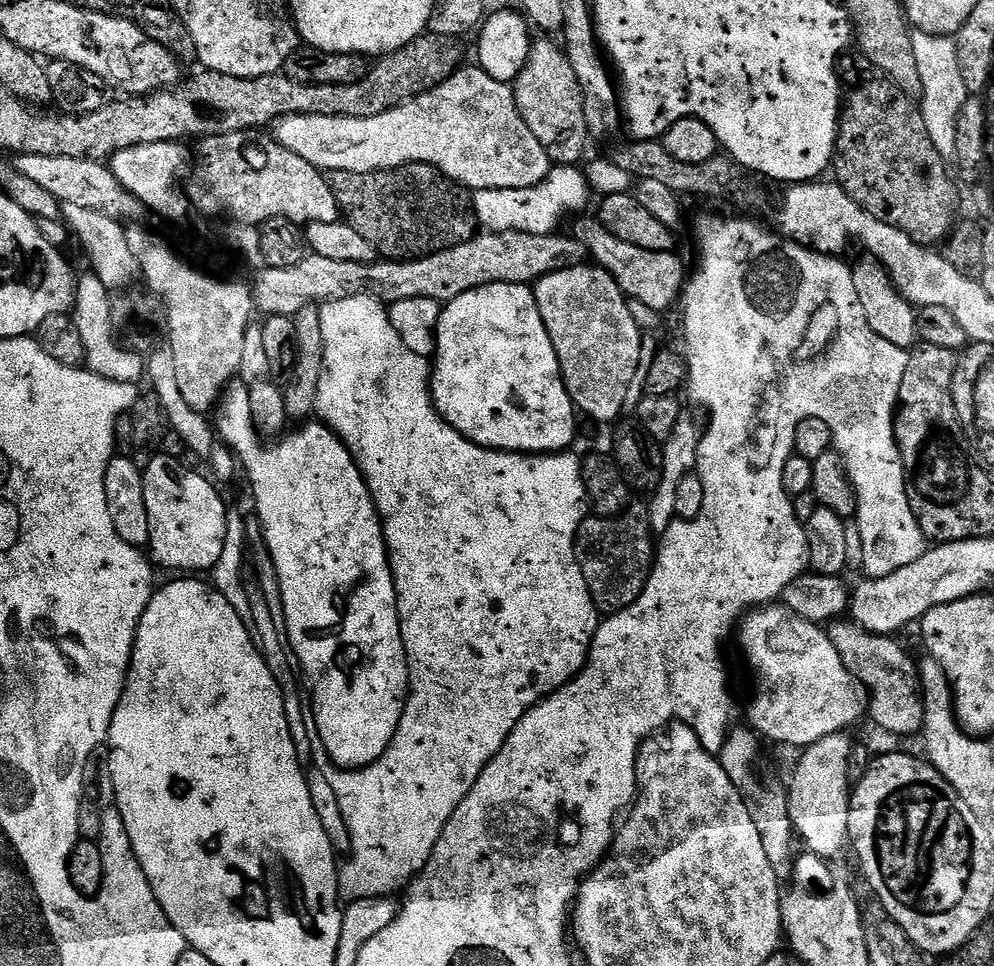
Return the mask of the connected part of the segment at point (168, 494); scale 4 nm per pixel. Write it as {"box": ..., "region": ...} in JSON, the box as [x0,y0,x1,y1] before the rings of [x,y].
{"box":[143,455,230,574],"region":[[[153,455],[143,469],[146,514],[150,514],[151,559],[164,568],[177,568],[180,574],[207,573],[222,558],[224,539],[230,531],[224,500],[216,493],[217,485],[211,479],[199,476],[172,456],[162,455]]]}

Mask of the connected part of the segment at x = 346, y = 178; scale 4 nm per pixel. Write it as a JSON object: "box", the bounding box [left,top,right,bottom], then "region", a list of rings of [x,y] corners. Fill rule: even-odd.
{"box":[330,164,478,260],"region":[[[403,164],[397,168],[381,168],[378,172],[333,172],[330,183],[343,219],[362,238],[376,245],[381,257],[389,260],[421,260],[423,256],[462,246],[477,235],[478,213],[472,205],[473,193],[429,164]]]}

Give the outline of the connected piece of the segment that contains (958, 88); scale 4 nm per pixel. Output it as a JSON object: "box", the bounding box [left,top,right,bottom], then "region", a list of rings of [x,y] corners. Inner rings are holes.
{"box":[912,30,970,158],"region":[[[919,30],[912,32],[912,45],[914,59],[918,62],[918,75],[922,78],[922,90],[918,97],[922,122],[926,122],[926,131],[930,133],[930,142],[934,142],[934,150],[945,158],[955,157],[958,116],[970,95],[966,90],[966,81],[962,79],[962,69],[958,66],[958,46],[952,36],[935,36]]]}

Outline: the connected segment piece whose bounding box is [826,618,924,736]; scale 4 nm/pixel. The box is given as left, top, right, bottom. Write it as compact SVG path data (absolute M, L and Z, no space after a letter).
M840 618L827 625L830 642L838 650L846 670L854 679L860 681L868 693L867 715L884 732L893 732L896 736L912 736L924 726L924 698L918 675L918 664L904 653L899 639L892 636L879 636L868 632L848 618Z

